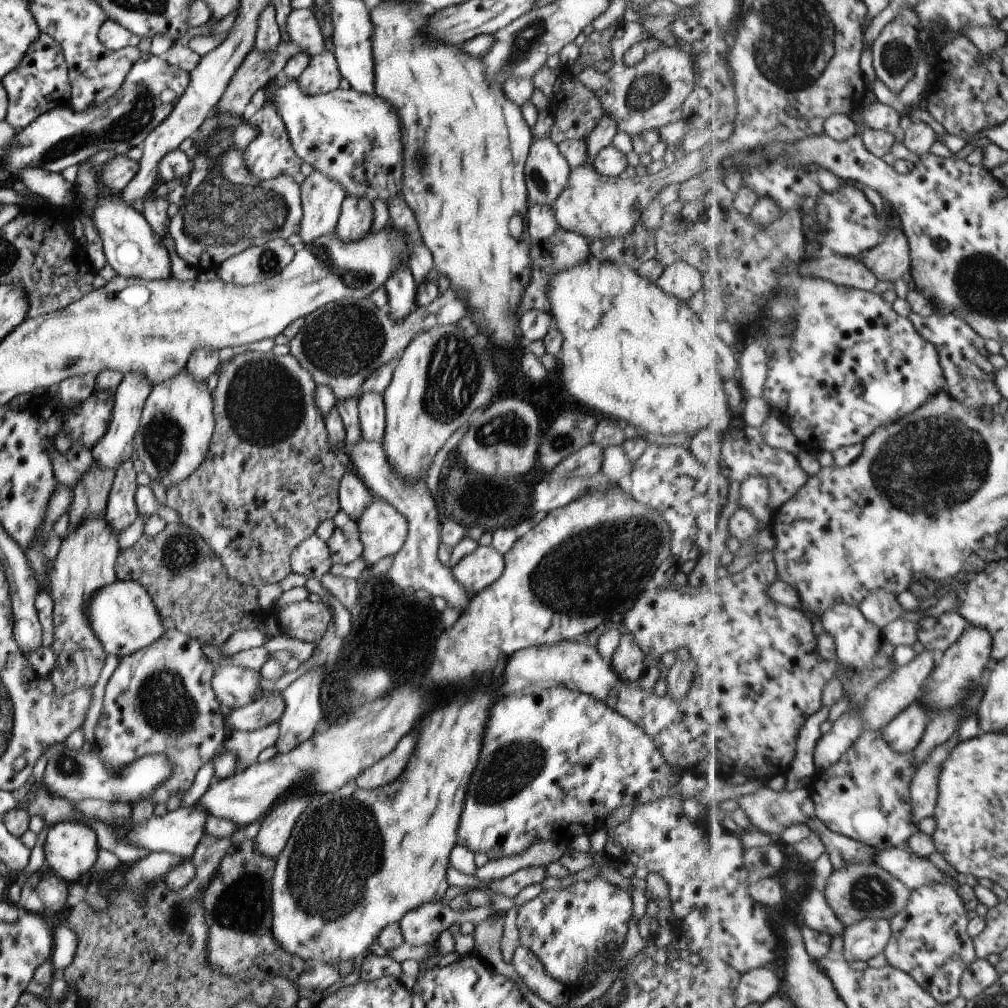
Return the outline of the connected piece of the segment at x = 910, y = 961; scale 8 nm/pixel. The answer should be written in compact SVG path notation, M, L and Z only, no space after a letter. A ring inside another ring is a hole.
M932 884L912 891L910 904L891 920L893 935L885 956L889 964L911 974L943 1005L960 995L965 972L979 959L975 939L969 932L968 908L952 884Z

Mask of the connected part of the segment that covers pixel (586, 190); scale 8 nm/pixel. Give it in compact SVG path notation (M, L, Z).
M586 163L570 169L570 178L564 192L554 202L553 213L560 227L575 235L582 236L592 244L600 238L620 238L638 226L642 211L665 186L677 181L684 173L680 168L666 168L660 173L635 178L606 178L600 176L593 165Z

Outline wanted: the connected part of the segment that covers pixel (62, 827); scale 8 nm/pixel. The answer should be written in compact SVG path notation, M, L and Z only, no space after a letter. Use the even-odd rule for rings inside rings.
M56 823L46 834L44 842L45 867L48 872L67 883L78 883L80 878L96 864L99 845L96 834L88 825L82 823Z

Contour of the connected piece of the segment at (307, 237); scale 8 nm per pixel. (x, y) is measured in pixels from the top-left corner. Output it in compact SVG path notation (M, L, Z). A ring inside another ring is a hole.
M318 171L305 178L300 188L303 216L298 235L303 245L335 230L347 194L338 182Z

